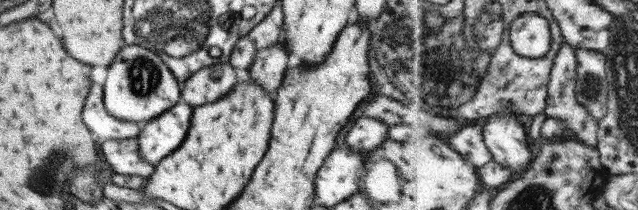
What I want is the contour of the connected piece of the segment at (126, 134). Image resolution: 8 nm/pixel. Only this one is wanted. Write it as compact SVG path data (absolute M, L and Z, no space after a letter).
M90 82L82 107L82 123L99 142L108 139L122 140L138 137L140 125L132 121L122 121L108 115L103 106L102 86Z

